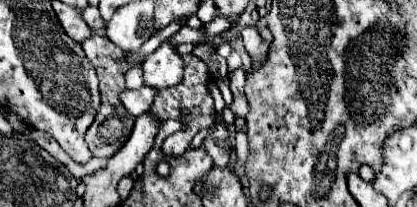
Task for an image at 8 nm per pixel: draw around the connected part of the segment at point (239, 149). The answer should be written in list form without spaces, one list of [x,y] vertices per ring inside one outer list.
[[[238,131],[235,135],[235,151],[238,157],[236,162],[237,167],[234,168],[235,173],[239,175],[239,179],[243,179],[243,173],[245,173],[245,163],[247,161],[247,155],[249,153],[249,145],[247,134],[244,131]]]

